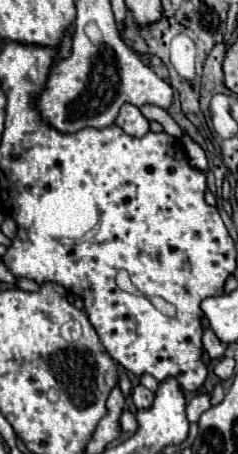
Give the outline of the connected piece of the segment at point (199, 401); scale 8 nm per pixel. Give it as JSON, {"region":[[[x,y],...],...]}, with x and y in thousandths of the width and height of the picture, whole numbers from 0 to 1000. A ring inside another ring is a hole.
{"region":[[[824,870],[807,883],[798,883],[798,892],[790,892],[790,901],[782,901],[782,914],[790,914],[790,927],[798,932],[832,932],[840,927],[840,914],[857,910],[857,905],[874,905],[874,896],[882,896],[882,870]]]}

